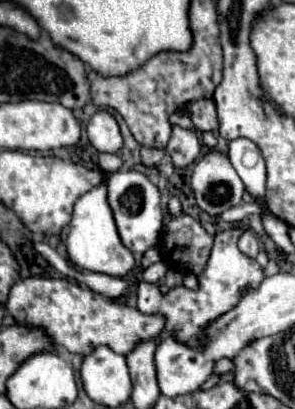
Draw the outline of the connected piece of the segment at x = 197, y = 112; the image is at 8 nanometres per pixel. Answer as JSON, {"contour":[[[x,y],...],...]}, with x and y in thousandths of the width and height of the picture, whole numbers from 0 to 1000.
{"contour":[[[668,242],[668,247],[634,247],[600,267],[600,281],[627,281],[654,296],[661,315],[675,320],[736,320],[736,267],[722,242]]]}

